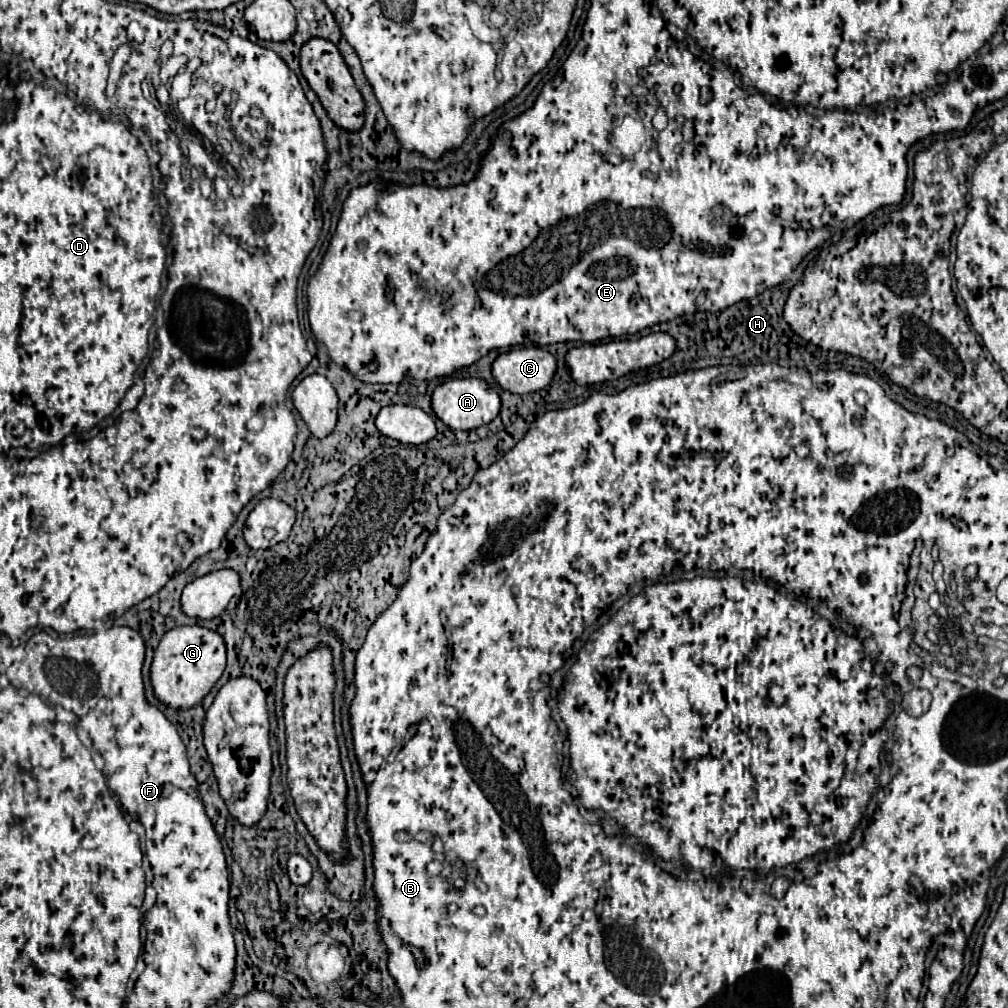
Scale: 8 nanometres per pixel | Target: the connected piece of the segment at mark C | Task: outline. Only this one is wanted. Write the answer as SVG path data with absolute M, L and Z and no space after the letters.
M512 348L492 362L494 380L508 392L530 394L550 384L556 372L556 358L538 348Z

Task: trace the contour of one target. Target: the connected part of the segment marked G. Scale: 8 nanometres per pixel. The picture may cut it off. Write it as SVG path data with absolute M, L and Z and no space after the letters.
M178 626L168 630L154 654L150 678L154 686L156 698L170 706L188 710L202 702L202 698L212 690L212 686L220 680L226 666L226 648L224 640L218 632L206 630L202 626Z

